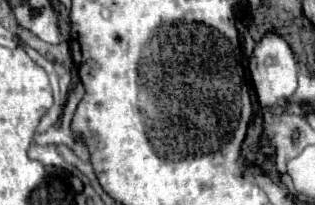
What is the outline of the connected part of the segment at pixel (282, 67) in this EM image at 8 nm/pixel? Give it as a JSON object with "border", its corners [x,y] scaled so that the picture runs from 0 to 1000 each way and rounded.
{"border":[[[844,161],[838,190],[813,220],[813,239],[794,278],[794,366],[800,366],[800,405],[806,405],[819,502],[832,522],[870,522],[889,493],[908,493],[933,463],[946,317],[933,298],[933,268],[927,268],[914,210],[889,171]]]}

